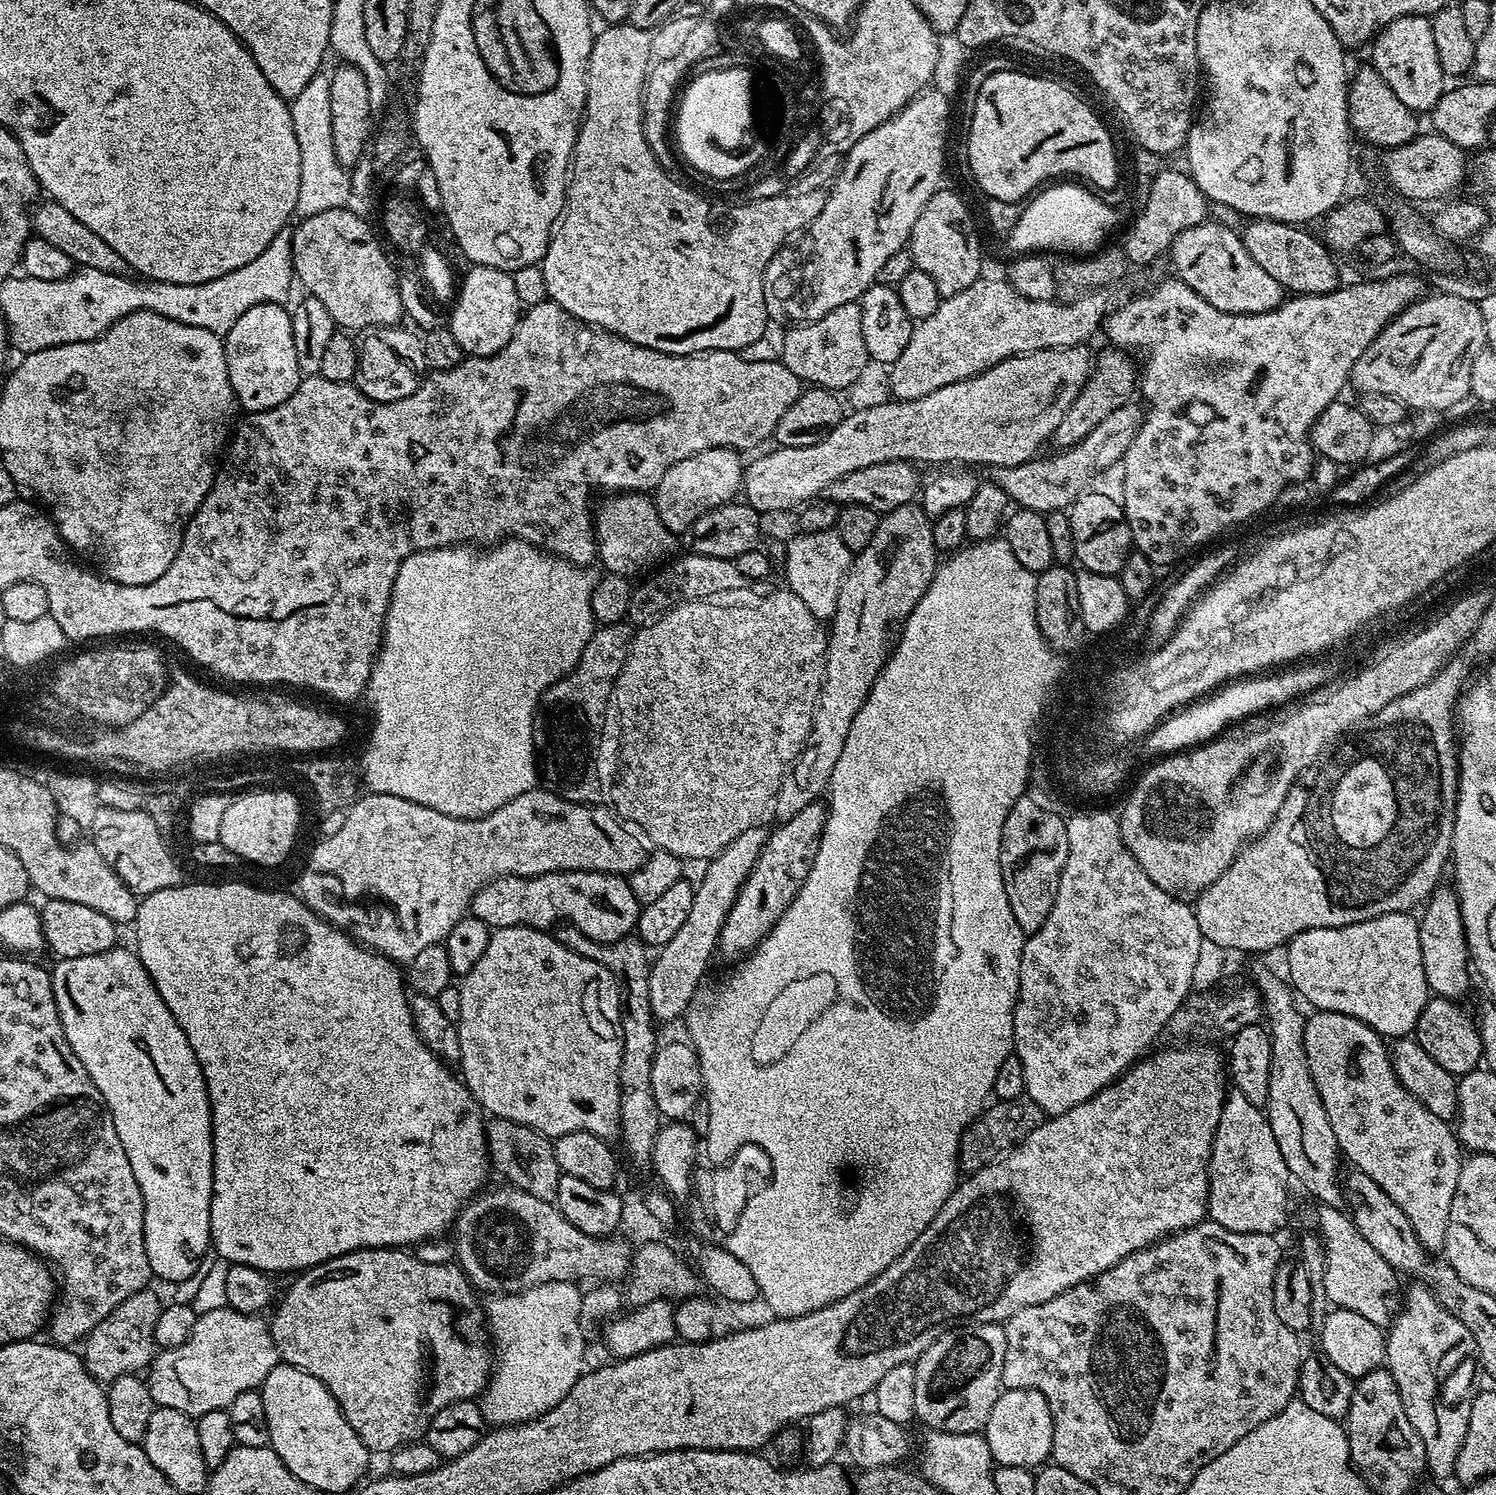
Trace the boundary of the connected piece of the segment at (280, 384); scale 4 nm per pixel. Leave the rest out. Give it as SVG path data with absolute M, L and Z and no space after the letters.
M263 304L253 306L230 326L230 330L222 337L224 342L224 353L226 354L226 370L230 374L230 386L236 395L236 403L245 413L261 412L270 410L294 390L298 390L302 379L302 373L298 366L298 354L294 354L294 330L292 329L292 314L284 304Z

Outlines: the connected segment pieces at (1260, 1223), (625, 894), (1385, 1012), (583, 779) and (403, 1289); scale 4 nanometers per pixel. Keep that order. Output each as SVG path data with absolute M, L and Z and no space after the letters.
M1229 1091L1224 1098L1222 1118L1208 1163L1208 1216L1218 1226L1226 1226L1226 1230L1267 1236L1279 1233L1279 1228L1288 1220L1288 1184L1286 1158L1282 1158L1282 1150L1278 1150L1278 1141L1274 1139L1274 1130L1270 1130L1265 1109L1254 1106L1254 1102L1249 1102L1241 1092Z
M570 870L537 876L499 876L476 891L470 912L493 930L523 924L548 930L563 922L594 942L613 944L635 929L641 907L625 877L609 872Z
M1387 912L1378 918L1347 924L1341 928L1306 930L1288 941L1287 952L1287 979L1301 997L1304 995L1313 1004L1313 1009L1350 1014L1369 1024L1385 1038L1399 1038L1415 1033L1418 1018L1430 999L1426 970L1422 966L1420 925L1415 915L1408 912Z
M628 622L599 625L590 642L586 642L582 658L578 658L575 666L540 696L542 714L537 715L532 724L538 772L545 785L575 804L596 804L601 799L600 779L596 777L594 767L596 750L600 746L610 686L626 662L633 635L633 625Z
M359 1248L338 1258L330 1258L313 1268L306 1268L293 1279L296 1281L285 1290L276 1313L270 1316L272 1337L280 1351L281 1361L290 1366L298 1366L298 1370L306 1370L306 1374L314 1374L314 1378L318 1378L318 1382L322 1382L322 1386L330 1390L346 1422L350 1422L354 1434L358 1434L358 1438L372 1454L390 1454L403 1444L417 1443L427 1433L430 1422L434 1414L438 1414L438 1410L459 1400L479 1397L487 1388L490 1375L490 1352L480 1345L486 1340L486 1312L482 1304L476 1301L477 1293L468 1277L455 1263L427 1264L408 1252L411 1251L399 1248Z

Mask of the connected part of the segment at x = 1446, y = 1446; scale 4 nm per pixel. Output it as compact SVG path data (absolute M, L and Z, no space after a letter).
M1420 1282L1413 1284L1416 1285L1409 1292L1407 1289L1403 1293L1402 1307L1386 1332L1386 1367L1398 1386L1398 1394L1402 1394L1402 1406L1406 1406L1406 1418L1410 1418L1410 1426L1414 1426L1418 1438L1422 1438L1427 1471L1436 1476L1451 1477L1456 1470L1462 1442L1466 1442L1470 1406L1478 1391L1476 1343L1470 1330L1466 1330L1456 1315L1438 1302L1436 1295L1427 1286Z

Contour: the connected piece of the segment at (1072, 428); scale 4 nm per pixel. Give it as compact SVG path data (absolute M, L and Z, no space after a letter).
M1108 346L1101 356L1095 357L1091 376L1082 386L1078 398L1074 398L1074 402L1070 402L1070 410L1066 410L1066 414L1062 414L1062 422L1058 422L1058 426L1052 432L1051 443L1057 444L1055 447L1060 450L1082 443L1086 434L1090 434L1090 430L1094 430L1094 426L1098 426L1098 422L1102 422L1102 418L1107 418L1113 410L1118 410L1118 406L1129 403L1137 388L1137 361L1125 349Z

